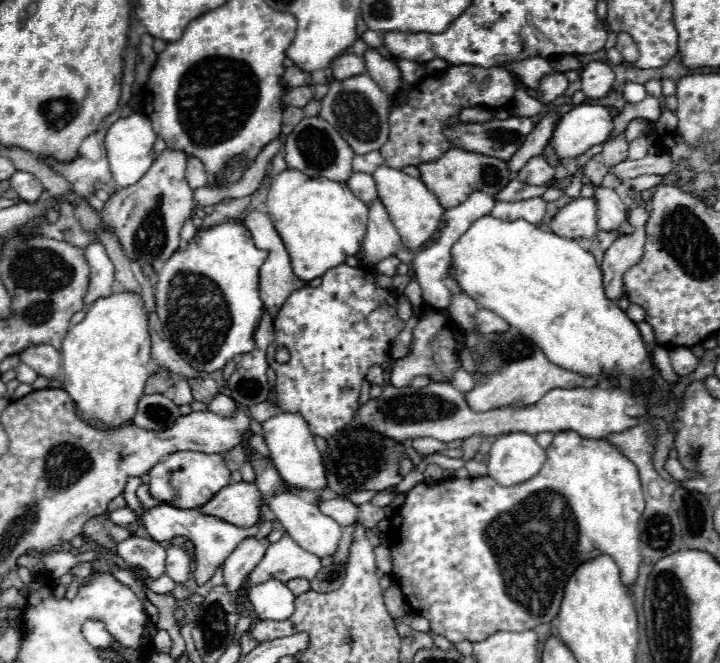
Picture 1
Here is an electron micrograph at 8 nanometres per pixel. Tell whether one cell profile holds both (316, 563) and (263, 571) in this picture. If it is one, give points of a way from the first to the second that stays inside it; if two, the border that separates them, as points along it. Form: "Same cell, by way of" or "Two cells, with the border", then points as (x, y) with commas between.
Same cell, by way of (312, 562)

